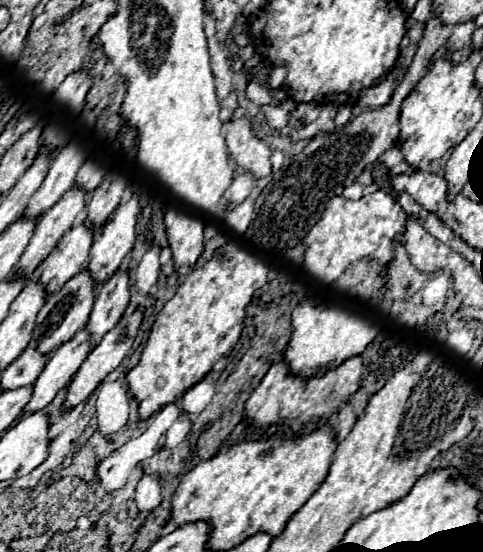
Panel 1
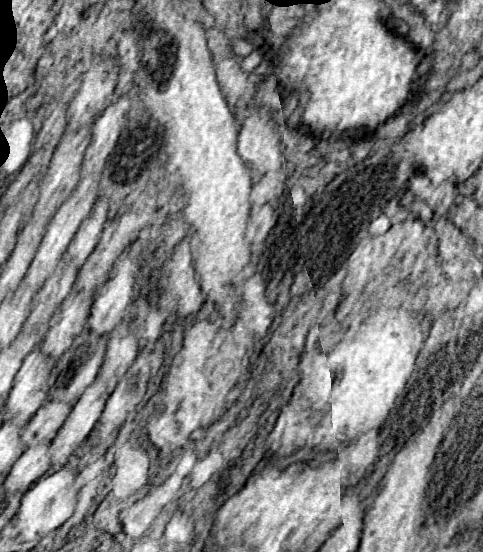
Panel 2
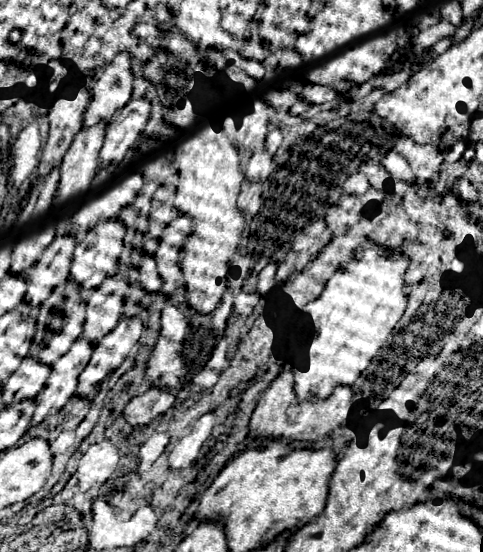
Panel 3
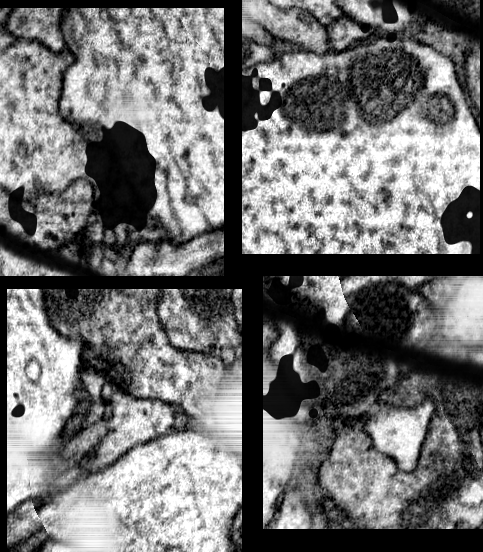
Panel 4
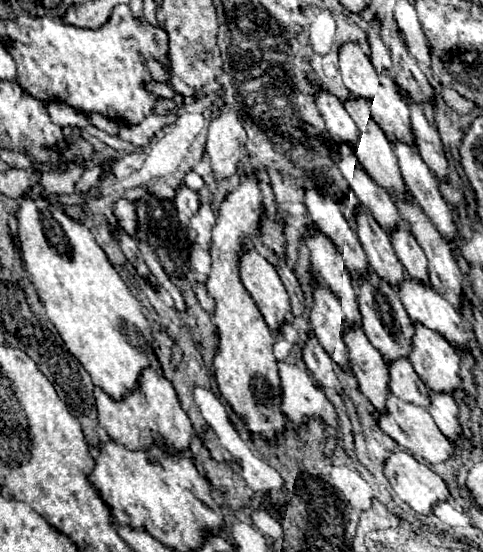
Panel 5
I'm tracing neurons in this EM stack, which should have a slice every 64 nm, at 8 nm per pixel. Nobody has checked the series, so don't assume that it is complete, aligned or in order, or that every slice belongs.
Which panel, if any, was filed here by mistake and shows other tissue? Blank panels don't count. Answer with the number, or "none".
4

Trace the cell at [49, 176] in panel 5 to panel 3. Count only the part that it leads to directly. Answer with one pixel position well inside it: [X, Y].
[423, 160]

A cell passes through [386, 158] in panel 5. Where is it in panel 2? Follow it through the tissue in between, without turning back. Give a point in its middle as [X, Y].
[60, 229]

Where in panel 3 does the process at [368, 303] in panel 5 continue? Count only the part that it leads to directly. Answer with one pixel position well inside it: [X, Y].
[60, 319]

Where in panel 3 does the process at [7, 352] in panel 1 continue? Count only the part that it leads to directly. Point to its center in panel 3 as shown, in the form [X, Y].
[3, 353]

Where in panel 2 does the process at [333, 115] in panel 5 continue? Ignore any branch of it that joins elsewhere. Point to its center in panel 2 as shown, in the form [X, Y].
[106, 127]

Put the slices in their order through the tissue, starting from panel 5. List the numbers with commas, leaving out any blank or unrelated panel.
5, 3, 2, 1

